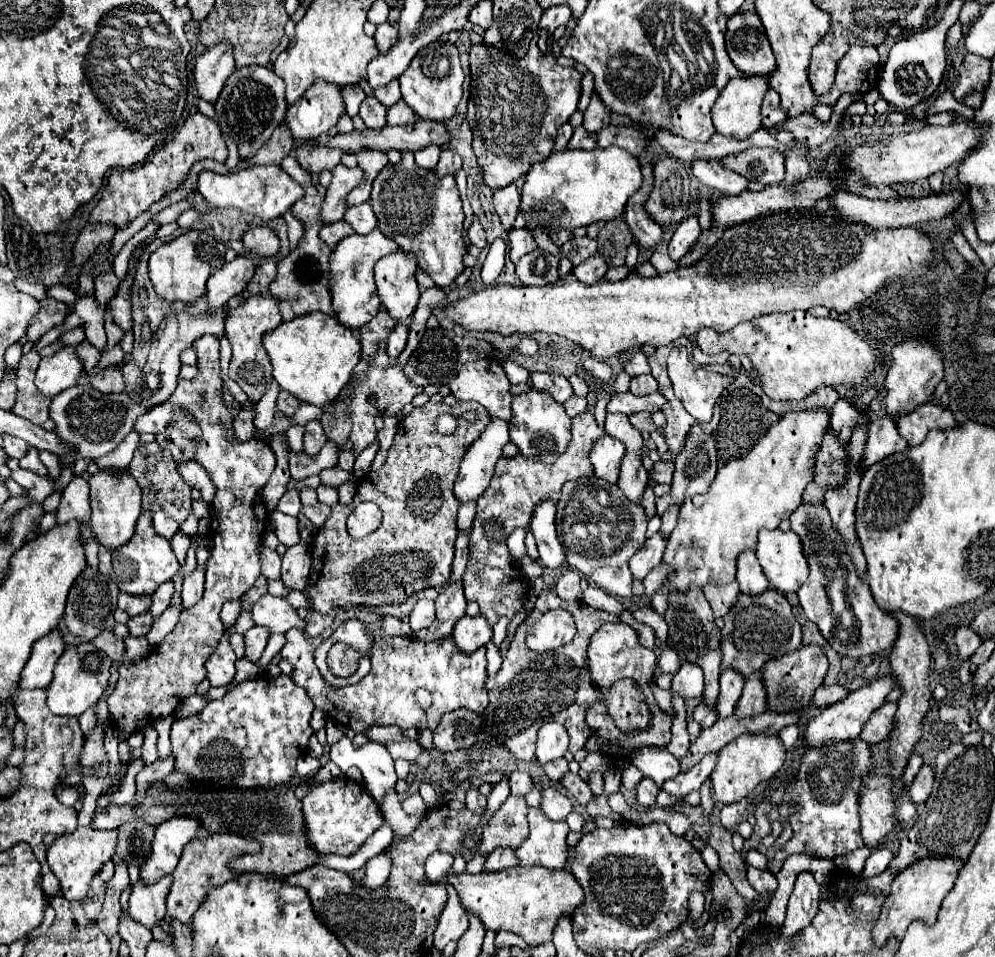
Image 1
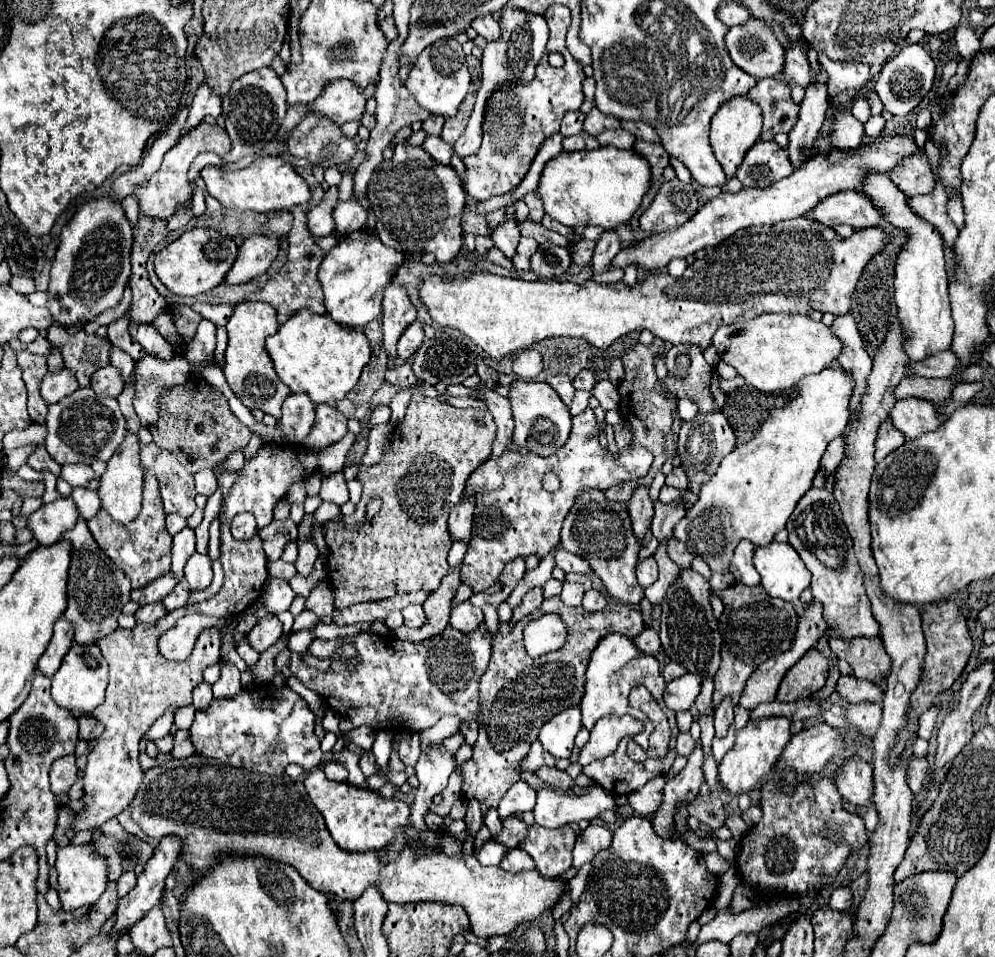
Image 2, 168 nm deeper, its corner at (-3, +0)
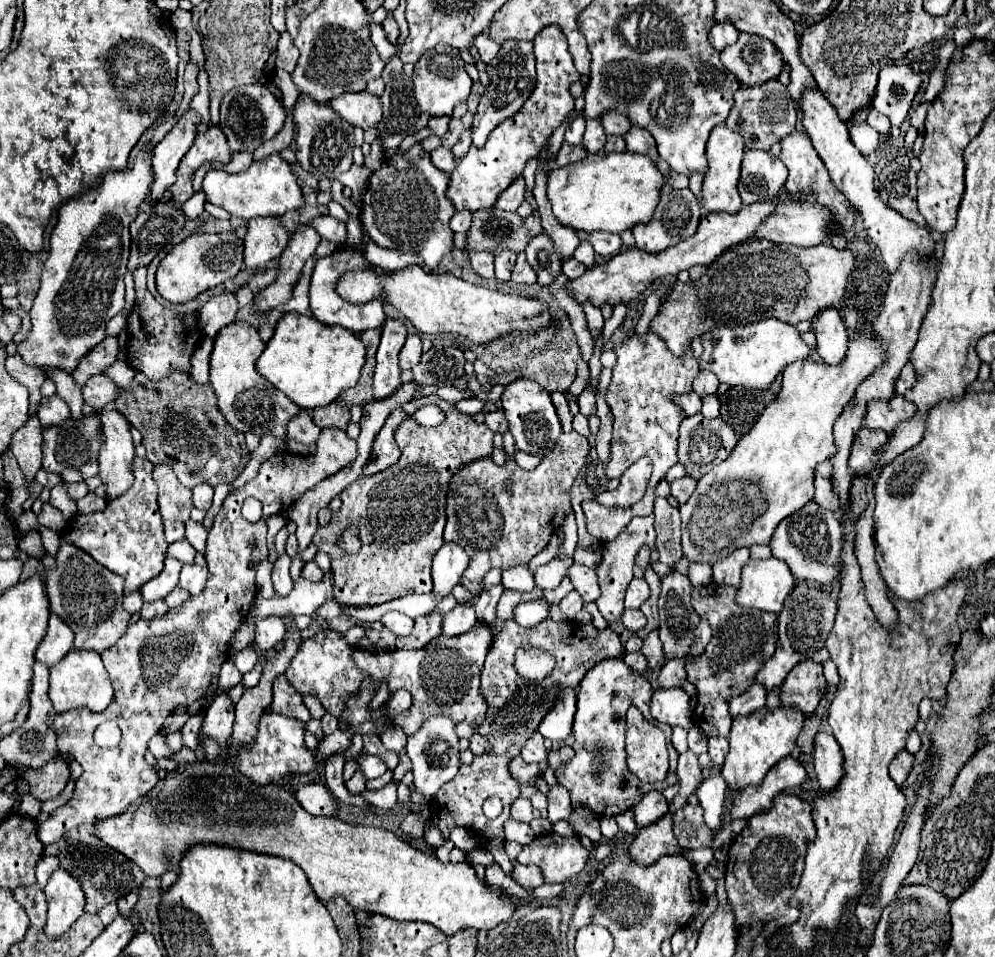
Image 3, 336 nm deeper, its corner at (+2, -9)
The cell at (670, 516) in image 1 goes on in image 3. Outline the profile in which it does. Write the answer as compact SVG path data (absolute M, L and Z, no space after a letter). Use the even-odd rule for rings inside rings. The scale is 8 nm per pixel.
M652 632L652 634L648 634L648 638L644 640L644 646L642 646L642 654L648 658L648 672L650 670L658 670L658 668L662 668L666 662L664 662L664 652L662 652L662 642L660 642L660 638L658 638L658 632Z

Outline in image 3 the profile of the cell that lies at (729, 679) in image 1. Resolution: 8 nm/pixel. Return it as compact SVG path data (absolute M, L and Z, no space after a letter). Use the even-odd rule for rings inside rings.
M712 736L708 740L708 754L710 754L710 760L716 766L722 766L724 764L724 758L728 754L728 740L726 738L718 738L718 736Z

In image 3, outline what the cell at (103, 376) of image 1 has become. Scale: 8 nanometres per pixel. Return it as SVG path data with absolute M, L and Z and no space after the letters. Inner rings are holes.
M98 374L84 384L84 402L94 410L100 410L114 402L116 392L118 392L118 386L110 382L110 378L106 378L104 374Z

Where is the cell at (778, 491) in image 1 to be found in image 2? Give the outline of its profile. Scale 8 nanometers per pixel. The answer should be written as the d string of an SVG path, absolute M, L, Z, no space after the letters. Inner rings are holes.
M823 369L823 373L819 375L805 377L797 385L797 389L799 395L783 409L773 409L763 421L761 429L743 427L743 437L753 435L753 439L739 447L735 445L735 449L721 461L711 481L701 487L699 499L687 511L685 519L681 519L673 529L673 537L685 543L689 551L695 551L695 555L701 557L711 567L711 571L729 573L731 555L741 539L747 539L757 547L773 541L773 535L783 529L787 519L791 517L799 497L811 487L811 481L819 469L829 441L843 435L849 423L847 397L851 395L851 377L847 377L847 373L843 373L841 369Z

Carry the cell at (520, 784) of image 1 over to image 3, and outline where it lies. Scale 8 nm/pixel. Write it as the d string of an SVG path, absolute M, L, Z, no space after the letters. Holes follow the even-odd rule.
M518 798L512 804L512 818L518 822L530 822L532 820L532 804L528 798Z

